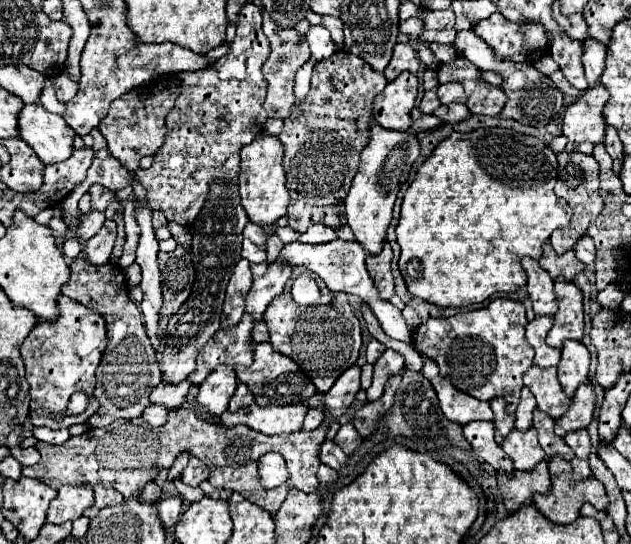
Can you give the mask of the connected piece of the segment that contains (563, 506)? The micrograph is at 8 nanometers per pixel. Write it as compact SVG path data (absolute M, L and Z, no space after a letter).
M552 470L552 480L552 490L548 494L534 494L534 504L554 524L574 522L584 502L590 502L596 510L606 510L610 502L602 482L596 478L572 484L570 470Z

